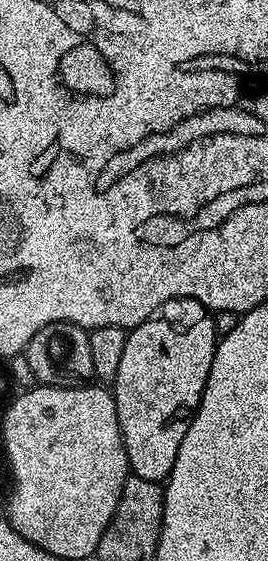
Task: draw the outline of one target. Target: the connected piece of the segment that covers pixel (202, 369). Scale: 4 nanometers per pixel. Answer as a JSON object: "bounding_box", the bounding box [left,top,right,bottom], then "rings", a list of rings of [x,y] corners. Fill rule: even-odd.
{"bounding_box":[113,300,217,482],"rings":[[[170,300],[151,319],[128,331],[121,366],[117,366],[113,381],[113,395],[117,422],[127,451],[127,466],[134,475],[163,482],[173,470],[177,450],[181,450],[181,442],[199,409],[199,398],[213,366],[217,343],[214,319],[216,317],[201,302]]]}

